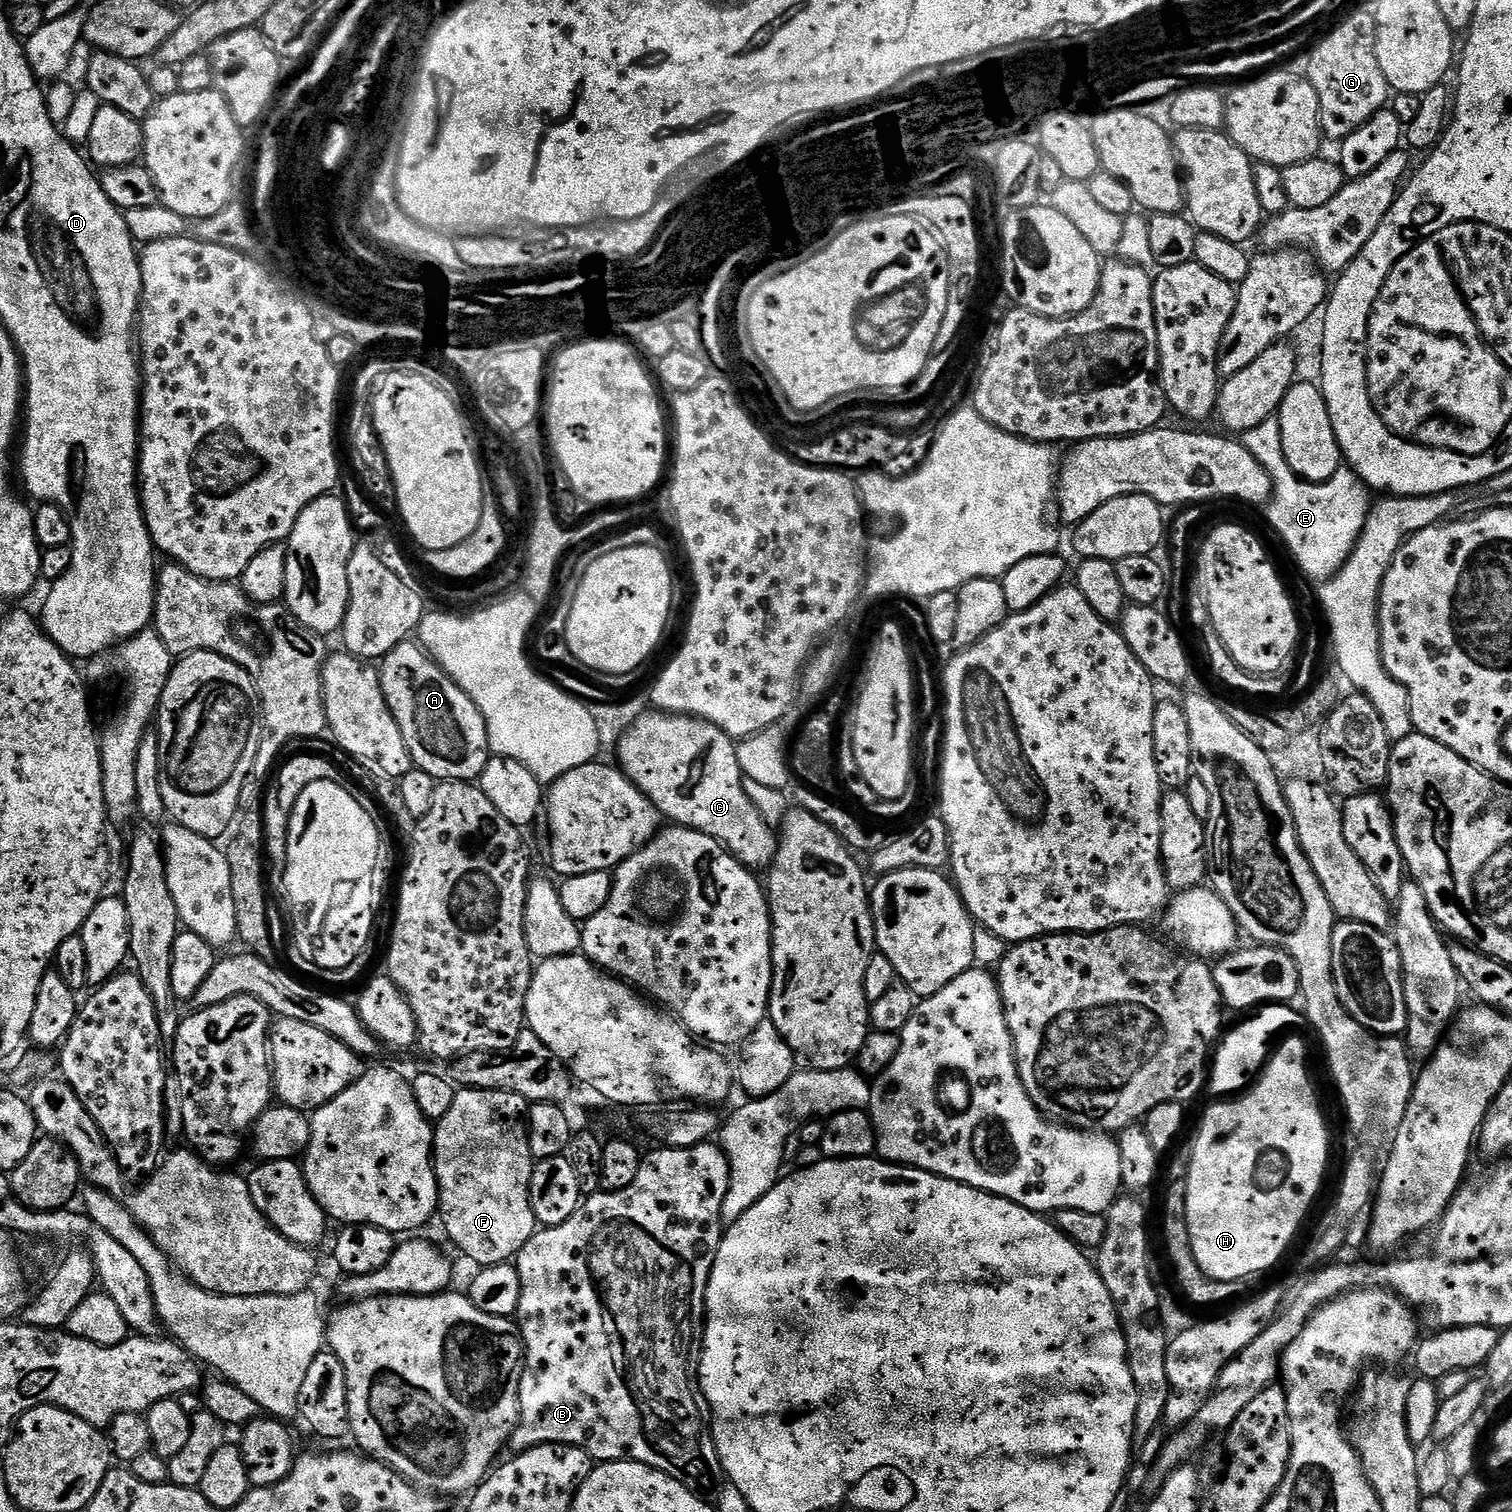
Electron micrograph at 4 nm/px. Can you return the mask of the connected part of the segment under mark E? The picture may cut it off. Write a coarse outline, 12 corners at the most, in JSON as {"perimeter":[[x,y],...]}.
{"perimeter":[[1276,416],[1242,443],[1272,479],[1266,511],[1315,582],[1350,558],[1374,503],[1353,468],[1321,484],[1282,454]]}

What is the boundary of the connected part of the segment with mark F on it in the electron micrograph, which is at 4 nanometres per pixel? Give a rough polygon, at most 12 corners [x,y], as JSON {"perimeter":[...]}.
{"perimeter":[[460,1088],[434,1128],[438,1220],[476,1266],[538,1231],[518,1094]]}

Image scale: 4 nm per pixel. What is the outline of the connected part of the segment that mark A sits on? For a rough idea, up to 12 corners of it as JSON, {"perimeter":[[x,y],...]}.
{"perimeter":[[416,642],[379,665],[415,767],[479,781],[478,706]]}

